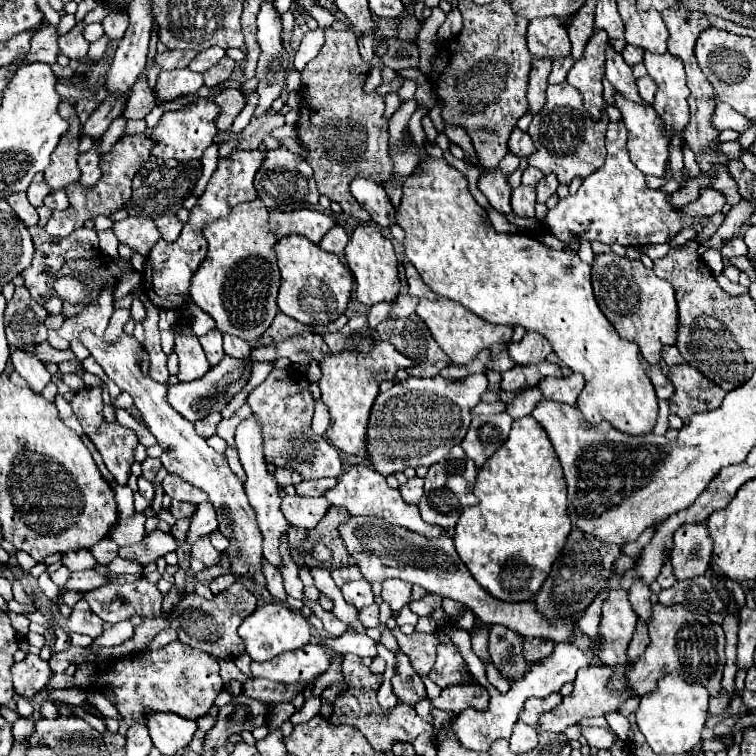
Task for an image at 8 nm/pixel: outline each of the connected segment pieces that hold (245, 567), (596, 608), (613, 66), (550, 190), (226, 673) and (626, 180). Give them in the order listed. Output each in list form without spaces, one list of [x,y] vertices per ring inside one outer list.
[[[85,329],[79,335],[79,341],[89,349],[89,353],[95,357],[95,361],[103,367],[107,377],[111,381],[115,381],[117,387],[121,387],[121,391],[127,391],[133,397],[135,407],[139,409],[147,429],[153,433],[153,437],[157,439],[157,443],[163,449],[163,455],[159,459],[167,467],[167,471],[179,475],[181,479],[185,479],[187,483],[191,483],[195,487],[201,487],[209,495],[209,501],[215,505],[215,511],[217,511],[219,531],[225,537],[229,537],[231,541],[239,543],[239,545],[231,545],[227,549],[233,573],[239,573],[247,581],[253,581],[255,569],[261,569],[261,557],[263,557],[261,535],[259,535],[259,529],[255,523],[255,513],[247,501],[245,487],[237,479],[237,475],[229,469],[227,459],[221,453],[215,453],[207,445],[207,441],[197,435],[197,431],[193,429],[193,423],[183,419],[169,405],[167,387],[153,381],[149,375],[143,373],[141,365],[143,365],[143,361],[147,361],[147,353],[133,335],[123,333],[115,343],[107,343],[105,339],[99,339],[95,333]]]
[[[605,591],[599,593],[599,597],[587,607],[585,615],[577,621],[577,627],[579,631],[587,633],[589,637],[597,637],[597,625],[599,625],[599,613],[601,613],[601,603],[605,599]]]
[[[611,41],[607,43],[607,65],[605,65],[605,75],[611,81],[611,85],[617,91],[623,91],[623,95],[629,95],[627,99],[635,101],[635,103],[643,103],[643,99],[637,93],[637,85],[635,85],[635,77],[631,75],[631,67],[625,63],[623,55],[613,51]]]
[[[553,173],[545,175],[545,177],[537,183],[537,201],[539,201],[539,203],[545,203],[545,201],[555,193],[557,185],[559,185],[559,181],[557,181],[557,177],[555,177]]]
[[[217,658],[217,663],[219,667],[221,667],[221,677],[223,677],[225,681],[239,681],[239,683],[245,683],[245,681],[249,679],[247,675],[243,675],[243,673],[235,667],[233,661],[225,661],[225,659]]]
[[[623,121],[611,123],[607,129],[607,157],[599,171],[583,179],[583,185],[575,195],[559,199],[557,207],[549,209],[543,225],[545,231],[555,235],[567,245],[569,251],[579,251],[581,241],[599,241],[605,245],[619,243],[623,247],[647,247],[655,243],[669,243],[681,229],[699,225],[705,217],[691,217],[671,203],[671,193],[663,189],[651,189],[645,183],[645,175],[627,159],[627,129]]]

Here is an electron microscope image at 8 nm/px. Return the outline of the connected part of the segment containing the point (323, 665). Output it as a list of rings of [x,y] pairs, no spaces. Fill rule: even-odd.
[[[307,643],[301,649],[295,649],[291,653],[283,653],[267,663],[251,663],[253,677],[263,677],[279,683],[297,683],[297,681],[311,681],[319,675],[323,675],[333,659],[335,651],[319,645],[319,643]]]

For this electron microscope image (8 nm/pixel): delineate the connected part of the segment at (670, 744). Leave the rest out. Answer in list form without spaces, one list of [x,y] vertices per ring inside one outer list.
[[[667,673],[659,679],[659,685],[641,697],[637,709],[637,725],[645,735],[651,749],[659,755],[687,753],[701,741],[709,713],[709,691],[701,683],[687,683],[677,673]]]

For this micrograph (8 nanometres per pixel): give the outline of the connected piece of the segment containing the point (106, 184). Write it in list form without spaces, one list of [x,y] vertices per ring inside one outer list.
[[[123,135],[109,153],[103,155],[101,159],[101,171],[103,171],[103,177],[91,187],[83,187],[79,181],[71,183],[65,191],[69,195],[69,207],[65,211],[57,211],[53,213],[53,217],[49,219],[45,231],[53,237],[67,237],[71,235],[75,229],[83,227],[85,221],[89,219],[95,219],[99,215],[105,215],[105,217],[111,217],[117,209],[121,209],[129,199],[131,199],[131,181],[133,181],[133,175],[137,173],[137,167],[147,163],[149,157],[151,157],[151,147],[153,147],[153,141],[147,137],[147,135]]]

